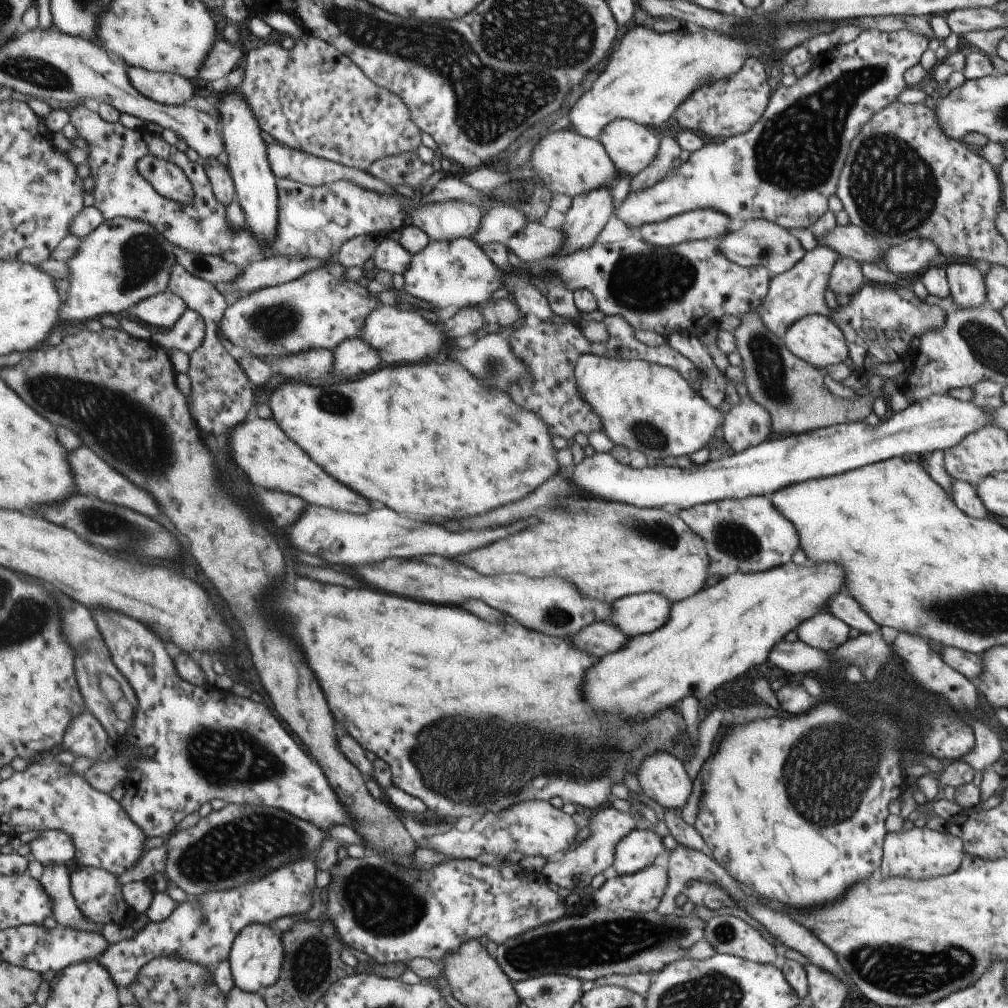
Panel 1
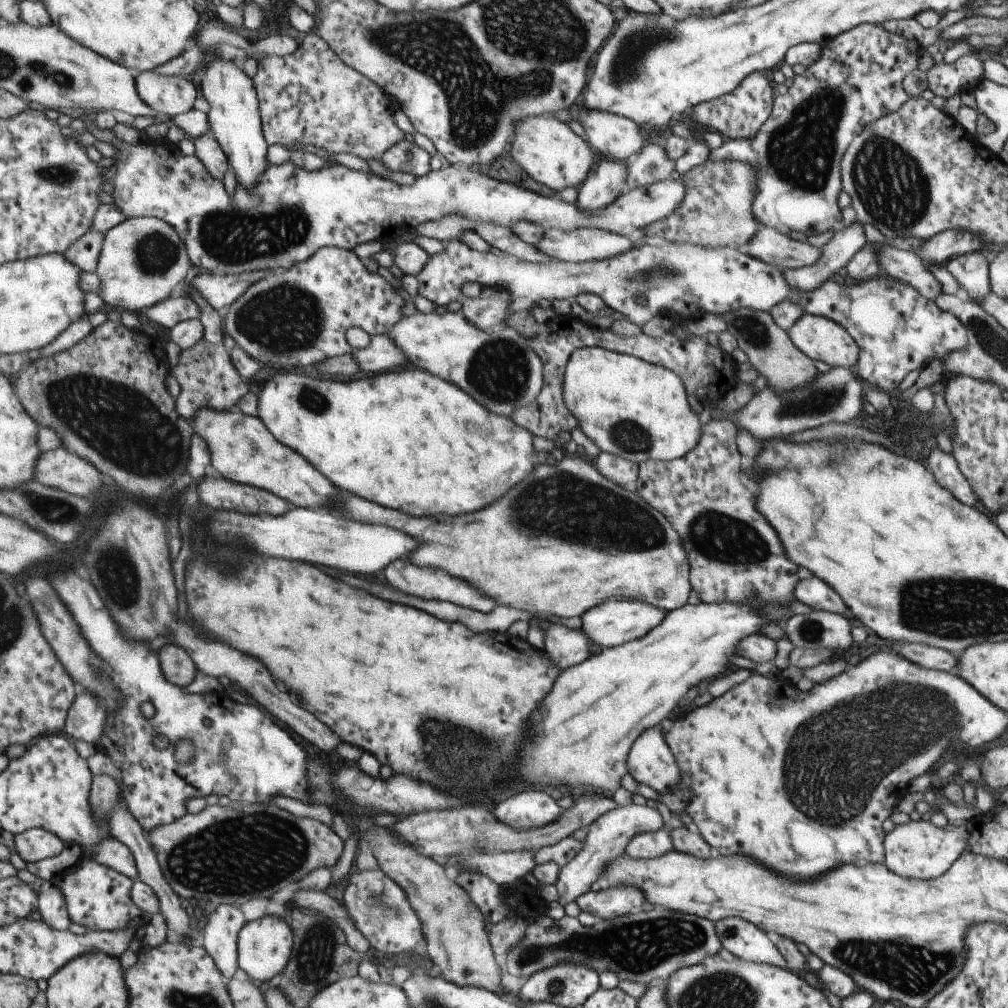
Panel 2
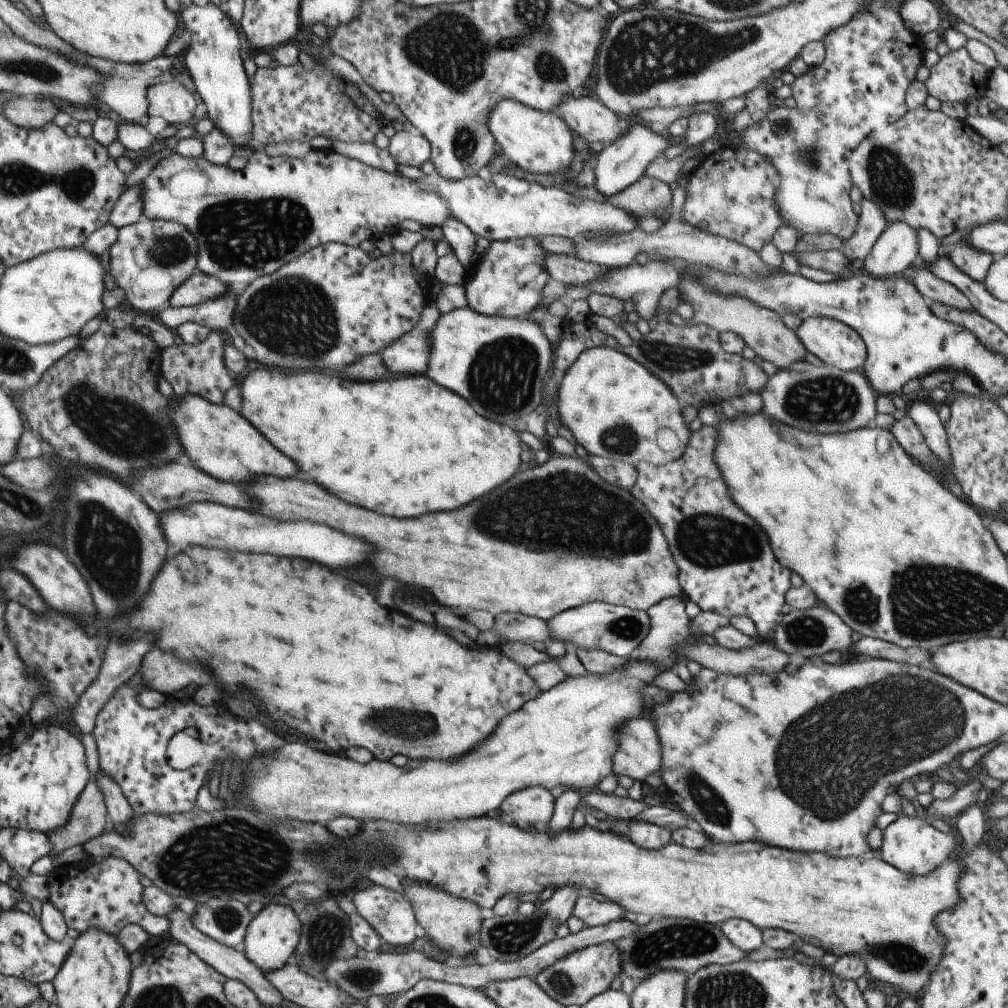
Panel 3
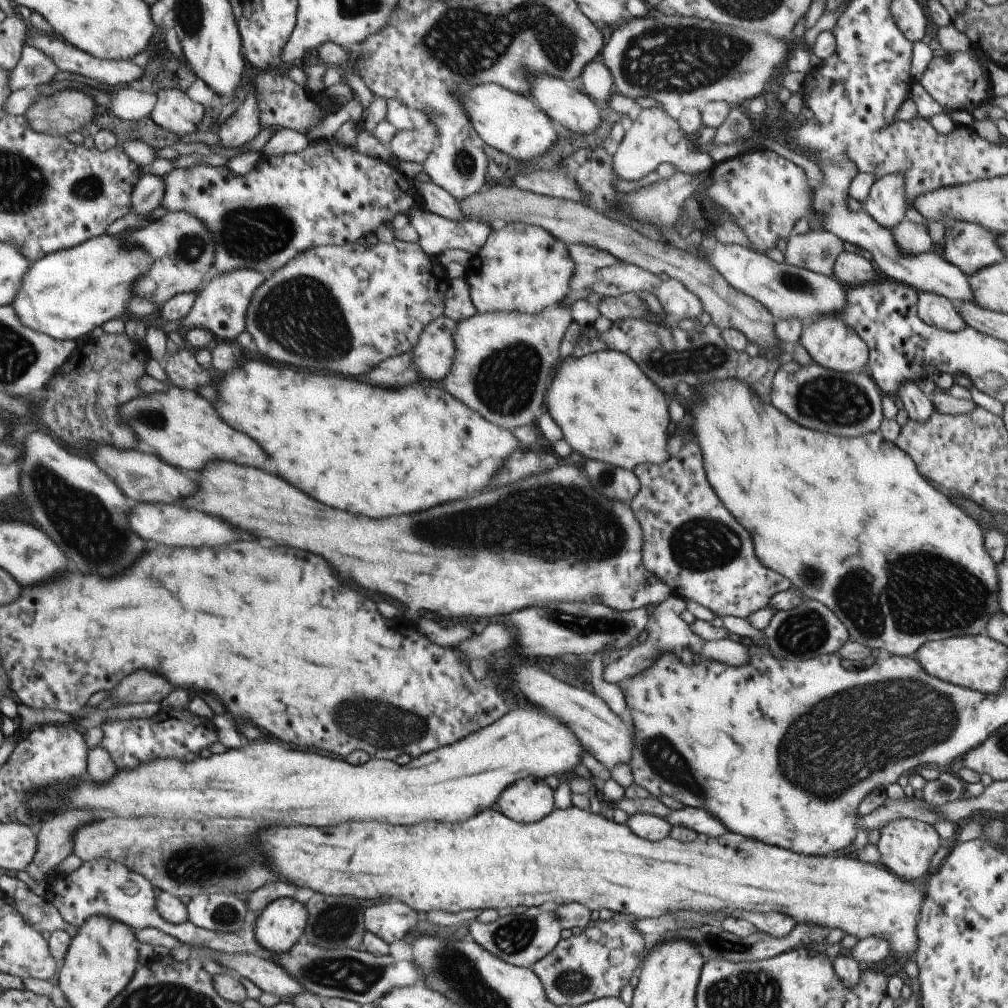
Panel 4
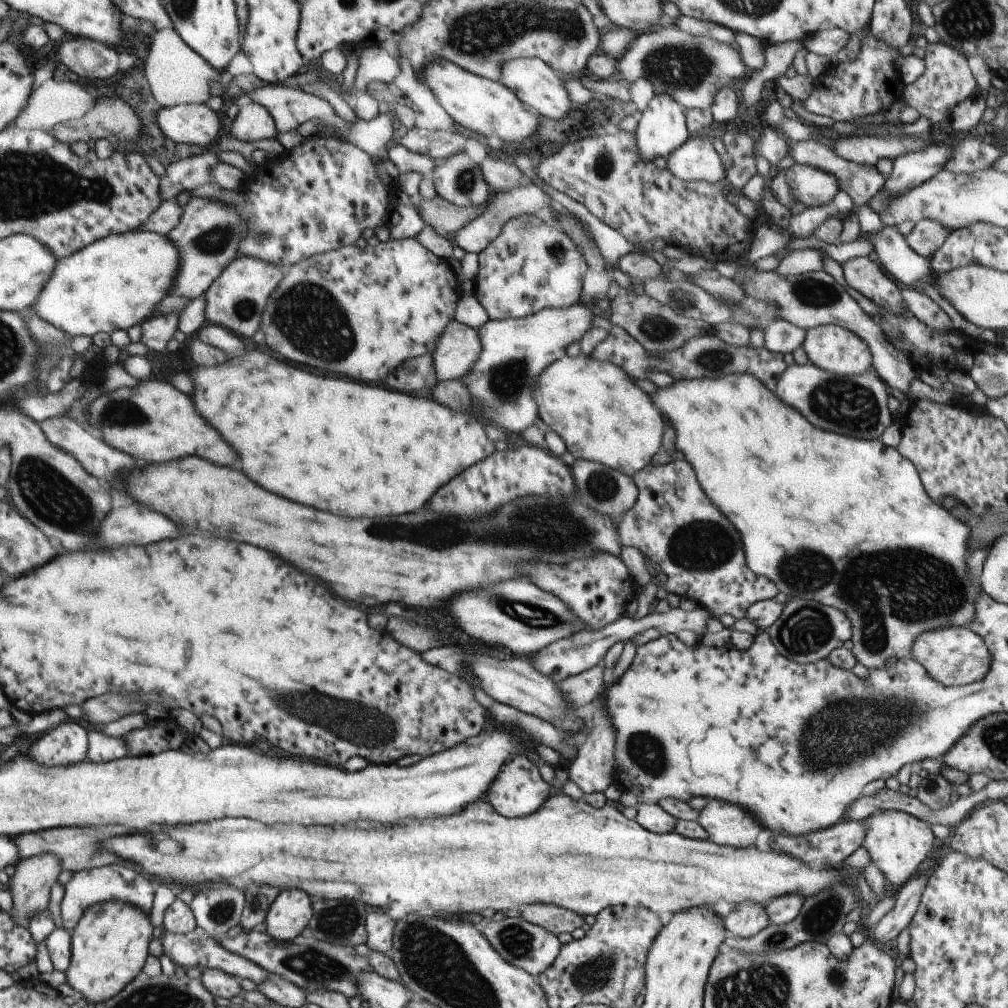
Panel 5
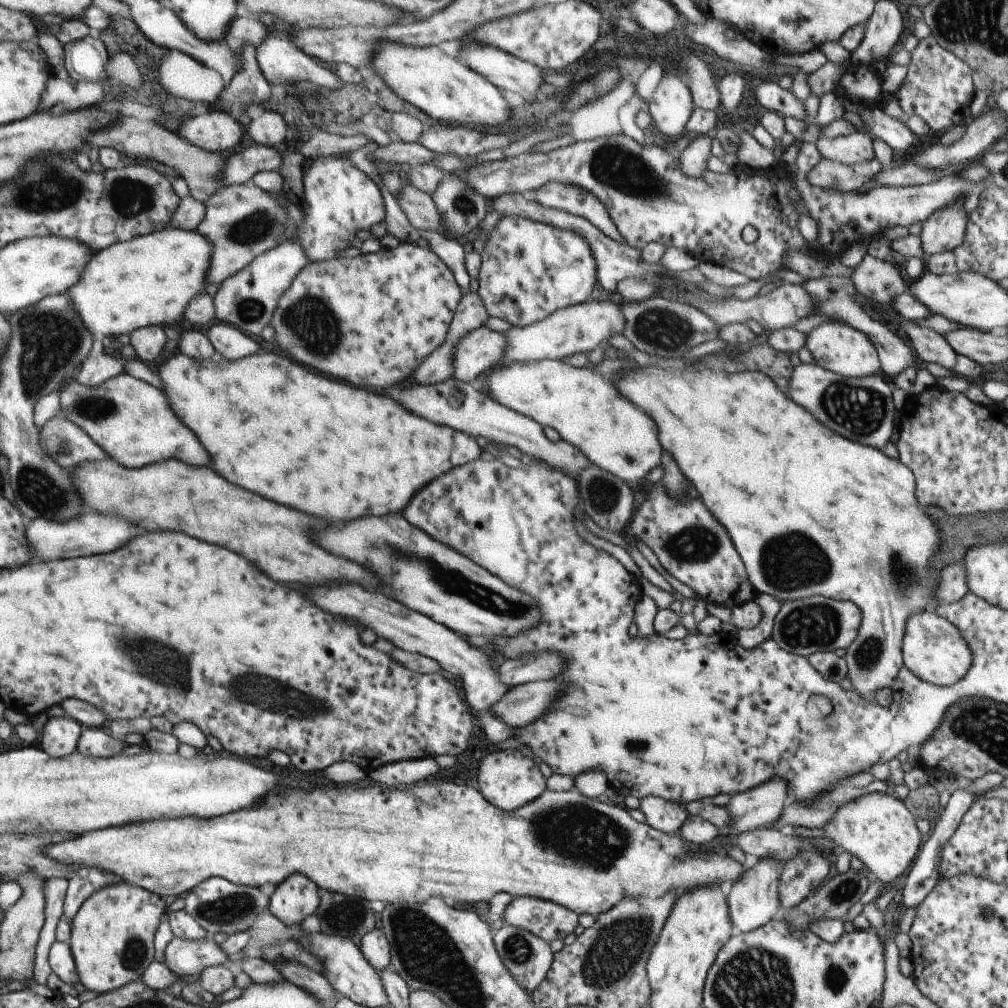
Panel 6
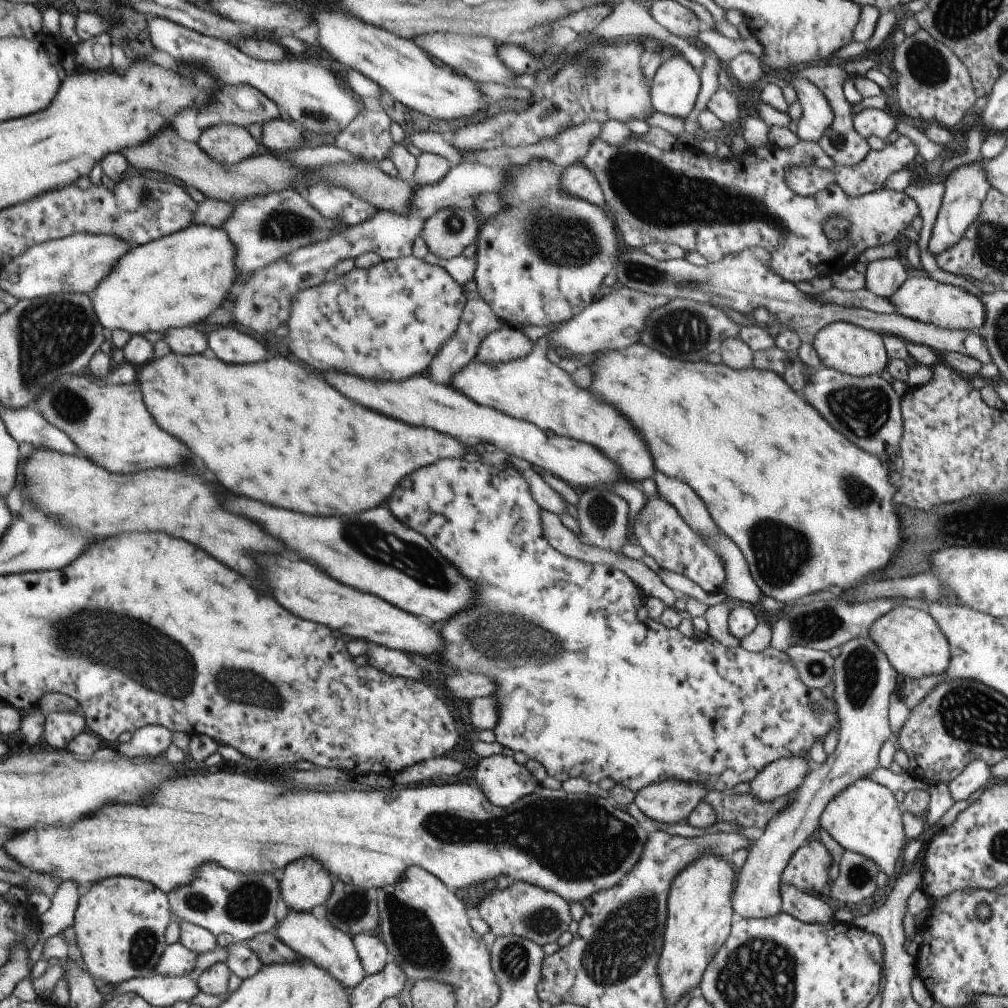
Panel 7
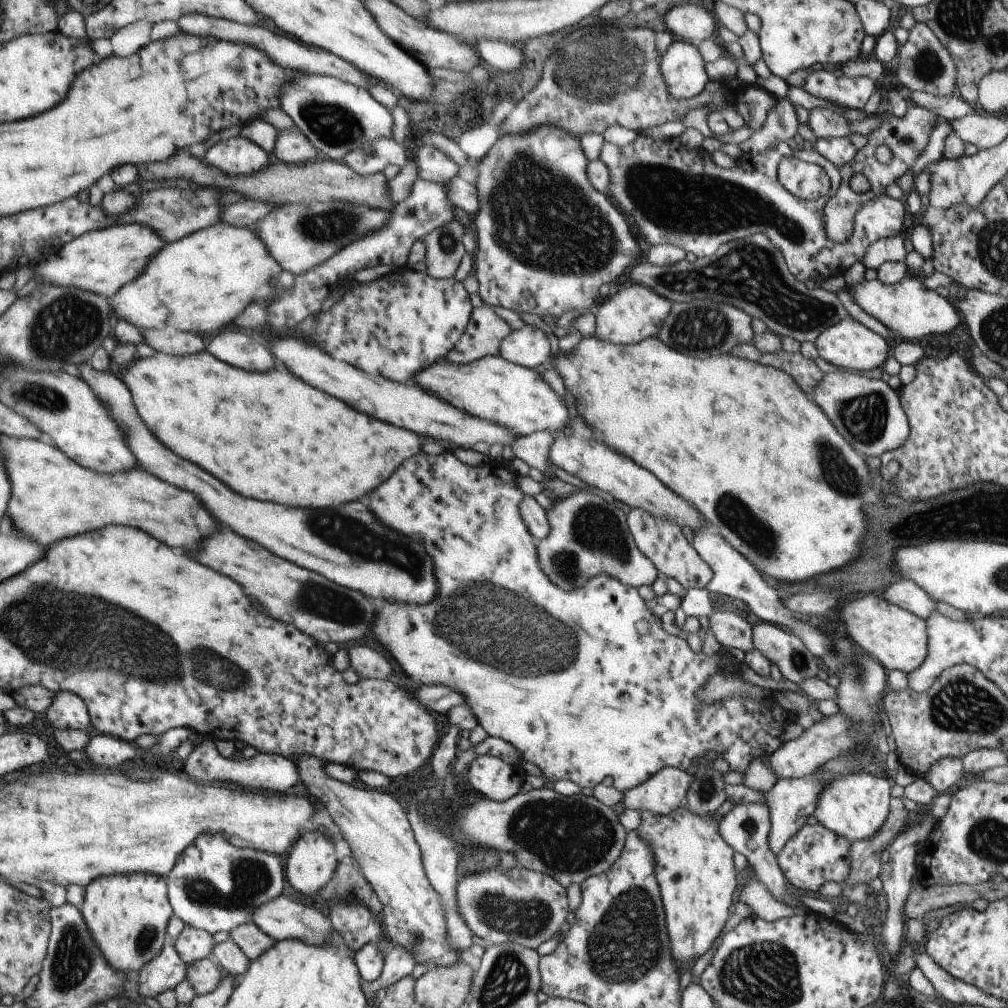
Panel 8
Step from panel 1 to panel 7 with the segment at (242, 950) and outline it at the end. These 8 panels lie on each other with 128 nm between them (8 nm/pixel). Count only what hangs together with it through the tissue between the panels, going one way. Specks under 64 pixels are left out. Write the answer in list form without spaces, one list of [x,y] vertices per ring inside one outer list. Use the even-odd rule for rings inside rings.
[[[309,856],[287,864],[279,882],[279,900],[291,912],[311,912],[317,905],[323,905],[331,891],[331,878],[327,872]]]

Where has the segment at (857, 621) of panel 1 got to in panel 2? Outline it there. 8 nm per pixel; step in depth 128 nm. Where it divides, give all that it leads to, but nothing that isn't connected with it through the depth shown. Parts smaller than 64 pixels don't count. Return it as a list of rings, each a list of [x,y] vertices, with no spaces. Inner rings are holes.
[[[813,576],[799,580],[792,594],[793,598],[808,606],[812,611],[829,611],[843,616],[847,615],[846,606],[839,595]]]

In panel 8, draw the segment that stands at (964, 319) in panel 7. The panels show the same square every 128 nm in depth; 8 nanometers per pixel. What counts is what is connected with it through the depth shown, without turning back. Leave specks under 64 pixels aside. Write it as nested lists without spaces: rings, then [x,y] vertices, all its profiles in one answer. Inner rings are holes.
[[[920,275],[905,276],[892,285],[884,285],[877,279],[867,280],[867,282],[859,280],[850,288],[851,300],[865,314],[881,322],[891,334],[903,340],[913,338],[918,341],[924,336],[949,333],[960,323],[960,320],[963,320],[947,296],[939,296],[935,290],[928,290],[924,287]]]

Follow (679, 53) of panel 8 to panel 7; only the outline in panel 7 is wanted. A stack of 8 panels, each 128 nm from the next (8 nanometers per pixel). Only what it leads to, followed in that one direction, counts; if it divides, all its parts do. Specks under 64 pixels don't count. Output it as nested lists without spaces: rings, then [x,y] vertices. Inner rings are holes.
[[[671,55],[650,80],[650,101],[655,112],[685,118],[699,94],[698,71],[683,55]]]

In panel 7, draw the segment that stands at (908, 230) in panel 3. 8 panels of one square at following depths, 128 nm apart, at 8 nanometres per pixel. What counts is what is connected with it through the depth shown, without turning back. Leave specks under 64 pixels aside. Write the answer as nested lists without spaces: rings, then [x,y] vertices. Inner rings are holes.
[[[979,163],[957,166],[946,175],[942,184],[945,188],[927,246],[933,257],[960,239],[963,231],[975,220],[987,191],[992,188]]]

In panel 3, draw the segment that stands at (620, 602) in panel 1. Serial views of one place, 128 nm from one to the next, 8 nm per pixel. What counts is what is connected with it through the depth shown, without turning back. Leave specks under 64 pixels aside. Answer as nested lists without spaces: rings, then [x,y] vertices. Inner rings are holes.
[[[599,601],[588,602],[580,607],[557,613],[557,616],[547,620],[545,624],[549,636],[555,640],[569,642],[581,650],[604,650],[623,658],[627,658],[633,652],[633,648],[643,640],[649,628],[645,611]]]

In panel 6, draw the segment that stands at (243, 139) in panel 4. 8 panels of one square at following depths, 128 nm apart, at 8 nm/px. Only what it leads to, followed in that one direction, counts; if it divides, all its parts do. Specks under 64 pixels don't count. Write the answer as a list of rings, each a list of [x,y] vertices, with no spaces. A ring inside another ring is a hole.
[[[267,109],[253,112],[244,129],[253,142],[266,147],[274,147],[284,142],[285,134],[289,132],[283,117]]]

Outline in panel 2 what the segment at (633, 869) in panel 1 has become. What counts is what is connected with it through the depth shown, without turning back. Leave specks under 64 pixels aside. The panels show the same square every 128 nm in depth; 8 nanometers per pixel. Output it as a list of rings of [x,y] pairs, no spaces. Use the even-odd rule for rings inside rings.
[[[663,828],[636,834],[629,839],[623,853],[630,857],[652,859],[671,848],[670,833]]]

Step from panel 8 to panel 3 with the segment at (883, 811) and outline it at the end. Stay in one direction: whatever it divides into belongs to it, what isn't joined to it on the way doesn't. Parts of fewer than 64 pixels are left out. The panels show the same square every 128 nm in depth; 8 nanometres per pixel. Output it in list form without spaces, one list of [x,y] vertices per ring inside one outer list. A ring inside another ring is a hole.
[[[903,815],[897,817],[882,830],[882,840],[876,855],[899,872],[909,876],[925,876],[941,863],[949,860],[949,854],[954,856],[952,852],[959,841],[959,834],[953,826],[951,826],[949,833],[942,833],[932,824],[917,816]]]

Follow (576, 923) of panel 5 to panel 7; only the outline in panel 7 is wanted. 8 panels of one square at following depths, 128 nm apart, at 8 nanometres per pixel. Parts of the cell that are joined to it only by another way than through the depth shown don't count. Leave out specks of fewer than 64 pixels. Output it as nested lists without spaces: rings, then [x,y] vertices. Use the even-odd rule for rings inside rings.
[[[511,882],[505,890],[495,889],[491,894],[487,894],[479,902],[475,915],[487,924],[495,938],[506,935],[519,936],[535,942],[538,946],[556,942],[558,937],[568,930],[572,920],[569,906],[565,900],[561,900],[561,896],[525,882]]]

